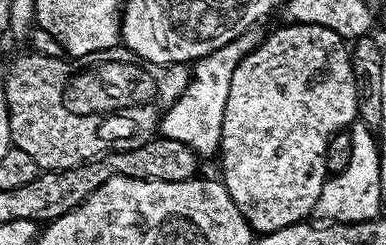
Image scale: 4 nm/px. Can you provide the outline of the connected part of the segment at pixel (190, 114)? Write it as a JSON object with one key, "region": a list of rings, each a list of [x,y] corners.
{"region":[[[252,27],[242,32],[235,39],[219,49],[215,49],[203,56],[191,69],[189,85],[183,95],[176,101],[164,116],[161,117],[162,136],[183,142],[195,151],[207,147],[216,150],[220,146],[222,135],[223,111],[225,110],[224,96],[218,91],[219,85],[228,85],[234,74],[235,67],[239,65],[255,46],[259,45],[263,35],[258,28]]]}

